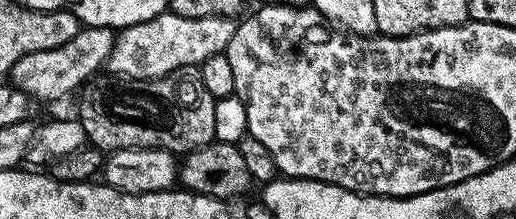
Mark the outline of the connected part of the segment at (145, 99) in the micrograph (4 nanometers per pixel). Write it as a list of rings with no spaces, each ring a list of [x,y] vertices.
[[[196,68],[176,70],[165,78],[148,78],[145,82],[137,78],[100,76],[80,87],[79,98],[78,117],[84,129],[85,139],[105,152],[126,148],[150,148],[170,150],[177,156],[183,156],[210,144],[216,136],[214,132],[216,99],[210,96],[210,92],[206,92],[206,84],[202,84],[200,71]]]

